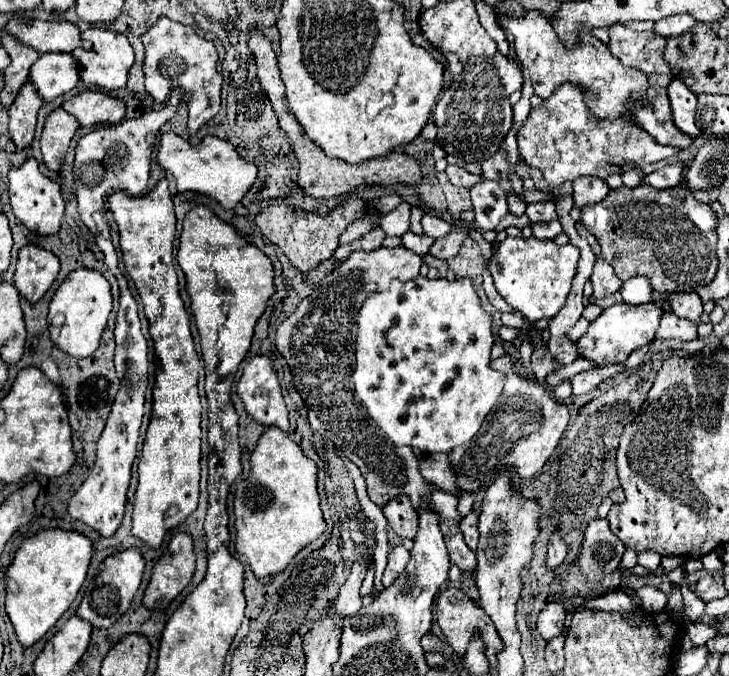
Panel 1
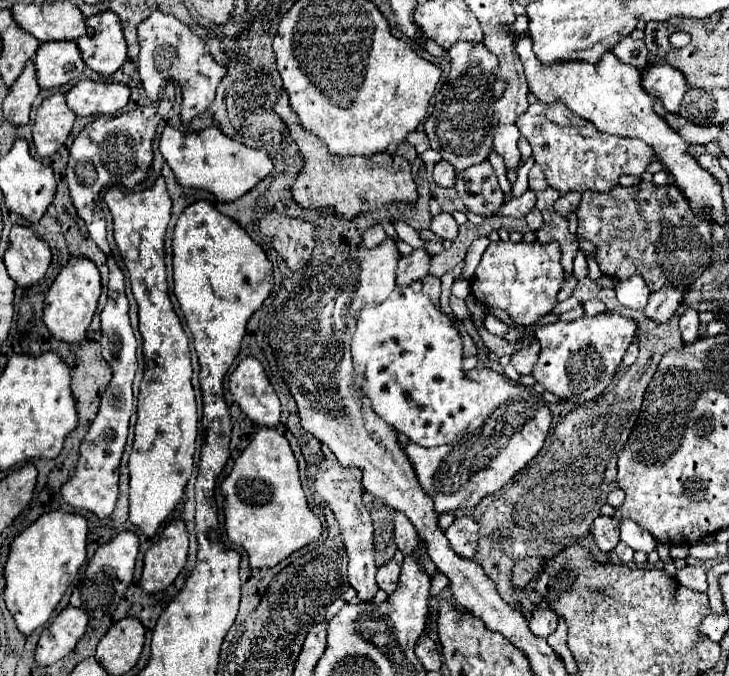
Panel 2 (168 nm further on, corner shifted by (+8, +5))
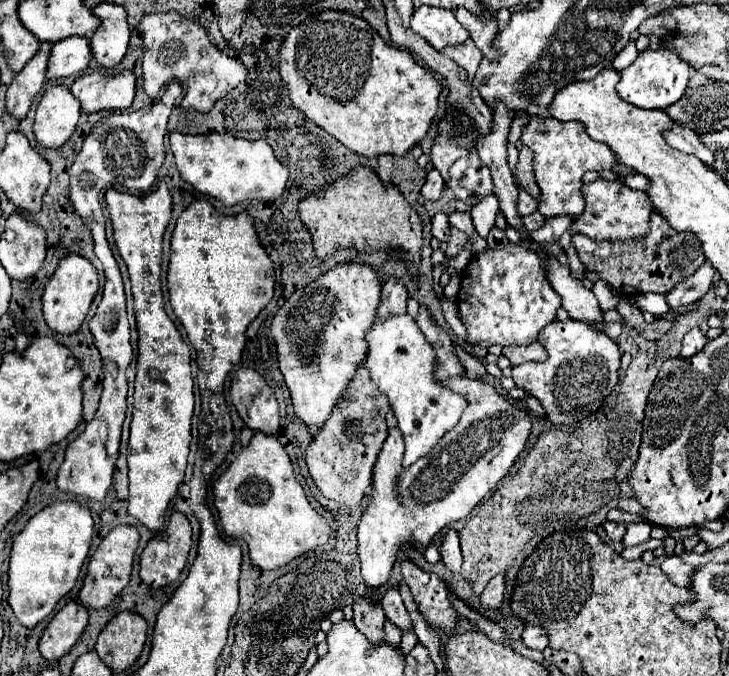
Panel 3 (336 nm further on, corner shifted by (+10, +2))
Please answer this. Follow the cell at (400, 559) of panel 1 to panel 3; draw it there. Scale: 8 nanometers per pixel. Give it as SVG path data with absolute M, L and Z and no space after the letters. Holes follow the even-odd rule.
M388 589L388 593L382 599L382 609L384 609L388 621L392 625L396 625L400 631L412 631L414 629L412 619L410 619L410 615L400 599L400 593L396 589Z

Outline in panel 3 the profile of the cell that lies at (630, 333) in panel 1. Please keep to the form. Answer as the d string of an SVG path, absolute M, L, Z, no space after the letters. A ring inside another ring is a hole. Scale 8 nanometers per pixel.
M570 319L564 323L552 321L550 327L540 331L538 341L548 351L548 361L512 367L516 387L540 401L552 425L570 425L596 413L618 383L616 371L622 357L618 345L602 331L584 327L584 323L572 323Z

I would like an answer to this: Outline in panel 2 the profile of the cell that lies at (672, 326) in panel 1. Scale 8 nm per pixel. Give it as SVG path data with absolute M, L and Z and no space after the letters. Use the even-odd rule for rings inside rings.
M662 288L658 292L652 292L644 308L644 316L654 324L662 324L674 316L682 298L684 298L684 292L680 288Z

